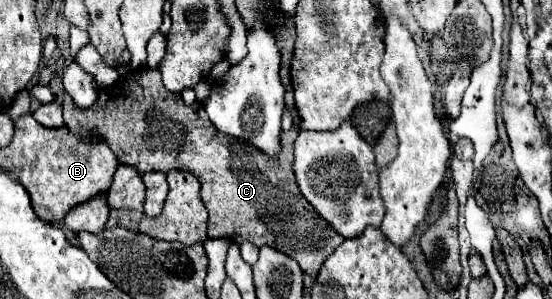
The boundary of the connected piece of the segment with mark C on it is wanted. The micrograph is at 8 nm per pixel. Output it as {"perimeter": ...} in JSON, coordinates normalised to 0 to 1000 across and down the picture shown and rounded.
{"perimeter":[[[252,231],[248,271],[241,258],[219,258],[208,284],[187,291],[179,304],[179,331],[161,365],[136,358],[136,344],[118,318],[114,398],[118,398],[118,425],[139,458],[176,458],[197,478],[216,545],[245,559],[255,585],[266,572],[303,579],[310,565],[332,565],[350,579],[364,612],[364,672],[379,706],[379,746],[375,746],[379,793],[408,793],[433,819],[440,806],[451,806],[462,826],[487,819],[534,866],[549,900],[549,913],[563,920],[567,933],[574,926],[578,893],[600,853],[600,839],[607,839],[607,826],[625,806],[611,773],[603,773],[603,759],[596,759],[574,719],[574,706],[549,666],[538,625],[527,552],[531,552],[531,478],[542,445],[542,425],[509,438],[505,452],[509,505],[505,518],[498,518],[498,532],[491,532],[491,518],[476,518],[476,505],[462,505],[451,478],[440,478],[437,465],[418,465],[415,452],[389,438],[389,418],[379,405],[379,391],[368,371],[368,344],[335,351],[328,318],[317,318],[295,291],[288,231]]]}

